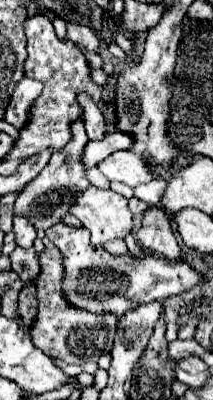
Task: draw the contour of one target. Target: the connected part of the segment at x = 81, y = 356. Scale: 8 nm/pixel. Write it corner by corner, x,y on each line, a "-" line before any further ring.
43,238
45,250
39,254
39,266
41,274
35,280
37,288
37,300
39,300
39,314
31,326
31,338
35,348
43,350
49,358
59,358
67,364
83,364
83,362
97,362
103,354
111,352
113,338
117,330
117,318
115,316
97,316
85,310
75,310
63,302
61,294
61,282
63,282
63,256
59,254
59,248
49,240

